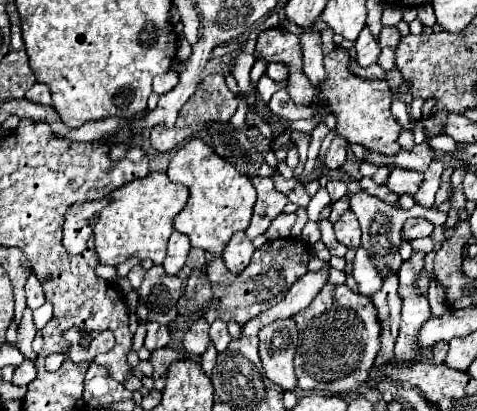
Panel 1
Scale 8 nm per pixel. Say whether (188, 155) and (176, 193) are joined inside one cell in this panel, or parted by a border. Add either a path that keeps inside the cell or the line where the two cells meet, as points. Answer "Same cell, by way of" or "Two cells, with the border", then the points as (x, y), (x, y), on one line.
Two cells, with the border (167, 173), (167, 176), (170, 176), (173, 182), (184, 184), (189, 189), (187, 204), (175, 216), (174, 231)

